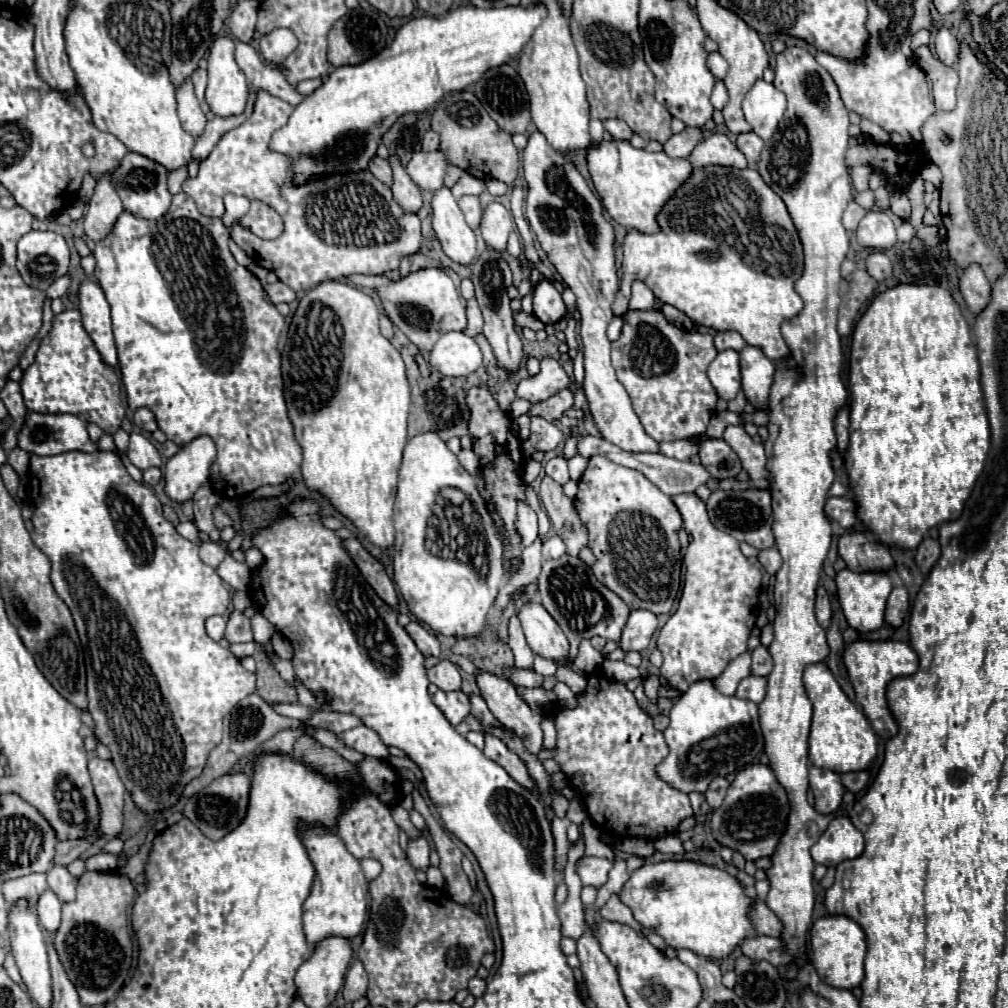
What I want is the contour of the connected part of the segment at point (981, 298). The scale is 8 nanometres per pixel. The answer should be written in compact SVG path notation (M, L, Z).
M972 264L960 272L960 292L972 314L980 314L988 306L992 286L978 264Z

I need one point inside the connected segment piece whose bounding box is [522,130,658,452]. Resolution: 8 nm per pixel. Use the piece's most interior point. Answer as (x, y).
(565, 215)

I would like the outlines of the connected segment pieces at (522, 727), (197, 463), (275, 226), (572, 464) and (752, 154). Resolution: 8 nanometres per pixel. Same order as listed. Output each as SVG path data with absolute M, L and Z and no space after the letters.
M482 672L476 680L490 712L508 730L512 730L532 754L538 754L542 746L542 716L532 712L532 708L516 694L516 688L506 678Z
M200 436L184 446L176 456L166 462L164 492L172 502L184 504L192 500L194 492L210 478L210 462L216 458L212 438Z
M252 202L249 212L240 218L240 222L262 238L278 238L278 234L282 234L282 218L262 202Z
M576 454L572 460L568 460L570 478L572 478L572 480L580 480L582 472L586 470L586 464L588 464L588 460L586 460L586 458L582 458L582 456L578 456L578 454Z
M746 132L746 134L740 134L738 136L736 146L746 156L748 164L750 166L756 166L756 162L760 160L760 152L764 148L764 140L760 136L756 136L754 132Z

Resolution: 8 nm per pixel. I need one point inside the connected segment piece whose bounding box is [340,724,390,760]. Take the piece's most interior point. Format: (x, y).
(364, 739)

